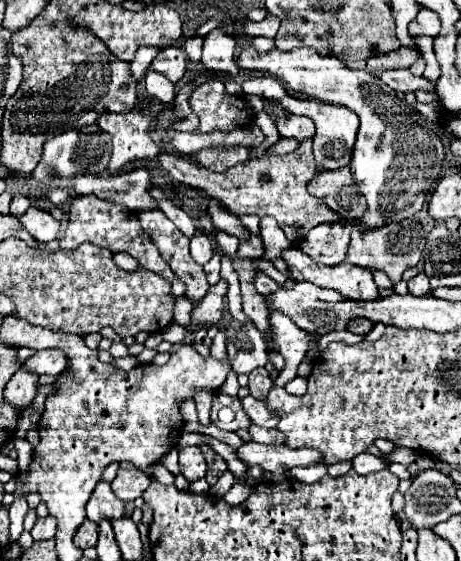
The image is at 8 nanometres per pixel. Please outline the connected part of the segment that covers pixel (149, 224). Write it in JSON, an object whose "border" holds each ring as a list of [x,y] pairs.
{"border":[[[148,210],[138,214],[140,224],[146,234],[158,246],[162,258],[170,264],[176,278],[180,278],[186,286],[184,296],[190,302],[198,302],[208,292],[208,280],[204,268],[196,264],[190,256],[190,238],[186,238],[166,216],[162,210]]]}

